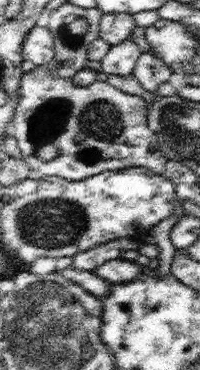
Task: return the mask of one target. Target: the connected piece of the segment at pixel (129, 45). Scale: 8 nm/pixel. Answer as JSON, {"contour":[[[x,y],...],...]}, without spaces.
{"contour":[[[132,35],[124,41],[120,41],[118,45],[110,47],[108,53],[102,57],[100,61],[100,67],[102,67],[102,73],[108,73],[108,75],[120,75],[120,77],[130,77],[134,73],[134,67],[136,67],[136,61],[142,53],[138,51]]]}

